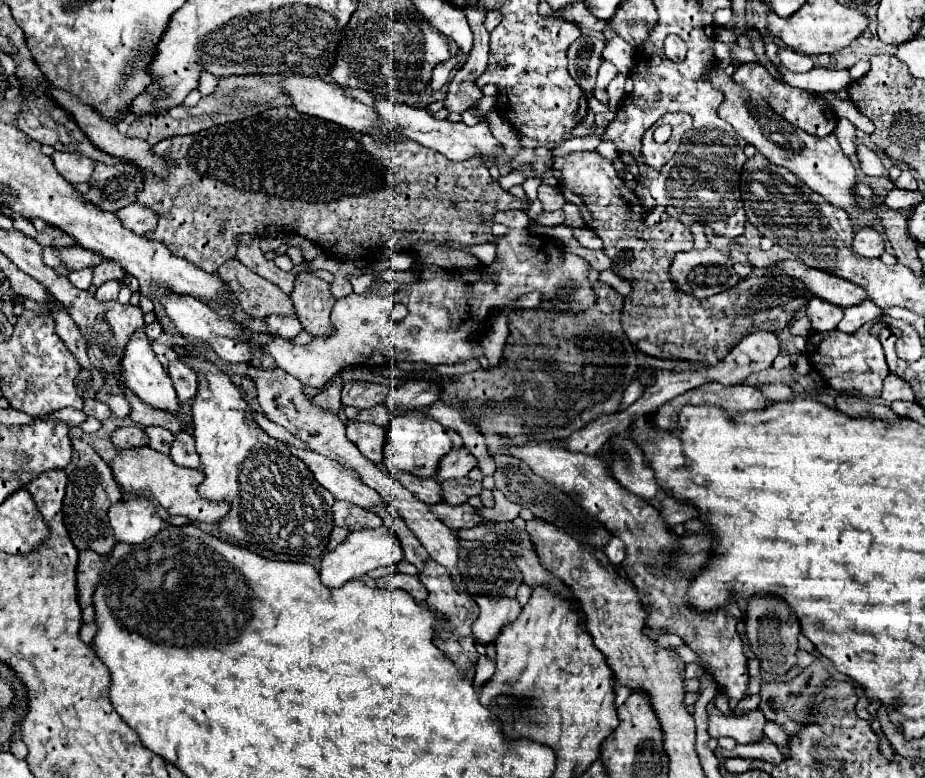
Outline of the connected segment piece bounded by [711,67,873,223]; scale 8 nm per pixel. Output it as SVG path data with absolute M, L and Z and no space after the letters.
M717 67L715 77L711 79L713 87L719 89L723 93L723 103L719 105L719 117L725 119L729 125L733 125L733 129L737 131L739 137L743 137L747 143L755 145L755 149L759 153L763 153L773 165L781 165L787 167L789 171L793 171L803 183L807 183L815 193L823 195L831 205L847 211L851 217L855 217L857 221L873 221L873 213L867 209L859 209L855 205L857 195L853 193L855 187L855 169L851 165L851 161L845 157L845 153L841 151L837 137L831 133L823 139L813 137L797 127L793 127L789 121L781 119L769 105L767 101L763 101L763 97L759 93L749 93L747 89L741 89L731 75L727 75L721 67Z

